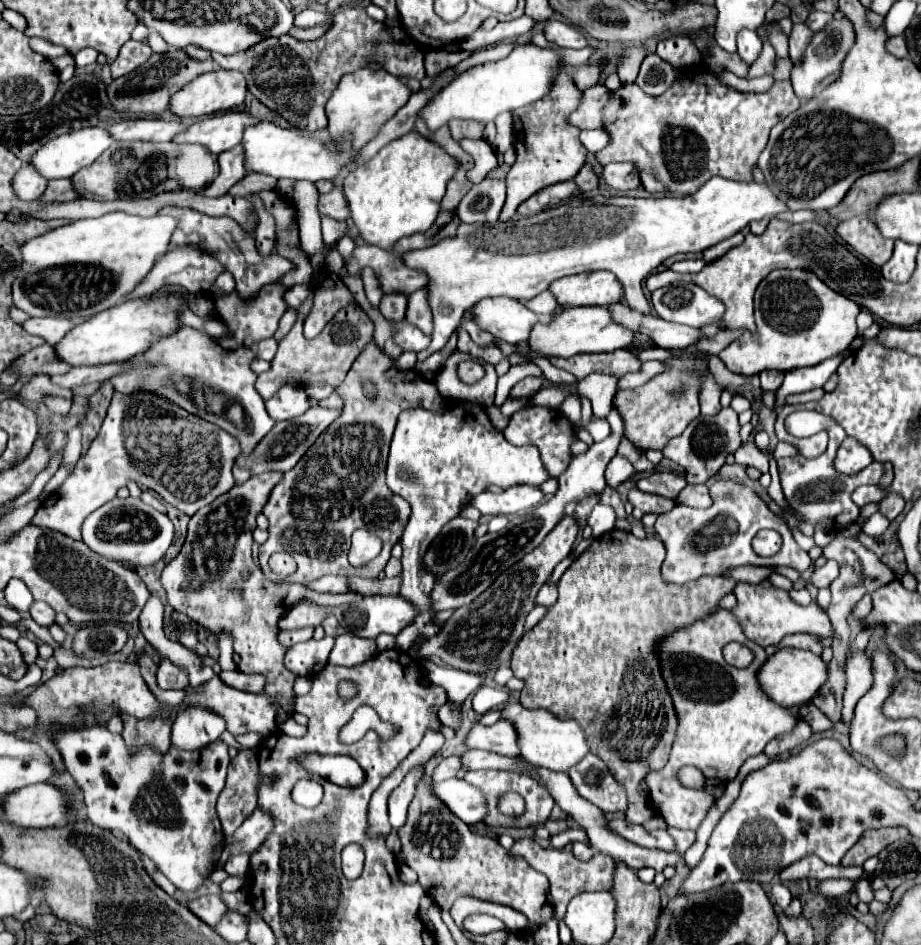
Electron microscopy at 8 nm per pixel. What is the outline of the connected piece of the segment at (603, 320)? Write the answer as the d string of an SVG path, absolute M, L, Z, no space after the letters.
M564 307L550 323L540 323L532 329L530 349L546 357L572 357L578 353L612 353L616 349L628 349L632 339L634 331L616 323L606 307Z

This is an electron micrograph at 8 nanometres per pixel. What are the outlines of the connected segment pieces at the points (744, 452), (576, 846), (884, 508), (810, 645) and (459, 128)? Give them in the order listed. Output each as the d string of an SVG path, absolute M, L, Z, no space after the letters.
M758 423L758 425L752 429L750 441L746 441L746 443L734 453L734 457L736 457L736 463L740 463L740 465L756 467L756 469L762 471L762 473L768 473L768 459L766 459L766 457L756 449L756 445L754 445L754 435L756 435L758 431L762 431L762 423Z
M576 842L572 844L572 853L574 857L581 860L589 859L589 856L594 857L594 847L586 845L586 843Z
M886 497L882 503L880 503L880 513L888 519L888 521L894 521L904 509L904 501L900 501L900 497Z
M800 633L800 635L788 635L782 639L780 647L800 647L800 649L808 649L816 655L822 653L822 645L820 645L820 637L812 635L812 633Z
M450 121L450 133L454 141L462 141L462 139L480 139L482 137L482 129L484 125L480 123L470 123L470 121Z

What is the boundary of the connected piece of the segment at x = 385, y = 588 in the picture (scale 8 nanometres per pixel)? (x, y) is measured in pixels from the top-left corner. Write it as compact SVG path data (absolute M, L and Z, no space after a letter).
M356 575L346 577L348 579L348 589L354 593L360 593L364 597L372 595L400 595L400 585L402 585L402 575L392 577L392 579L362 579Z

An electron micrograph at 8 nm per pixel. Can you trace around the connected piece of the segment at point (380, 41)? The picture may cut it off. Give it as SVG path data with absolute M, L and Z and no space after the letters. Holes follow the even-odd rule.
M342 5L332 15L332 29L316 41L298 41L290 35L268 37L246 51L234 55L214 53L212 57L224 69L236 69L246 75L250 93L266 107L280 113L292 125L302 129L324 129L328 117L324 105L340 79L348 73L368 67L376 59L384 59L384 71L396 77L424 79L424 53L416 43L402 45L392 37L382 21L366 15L362 5ZM310 109L318 111L310 111Z

